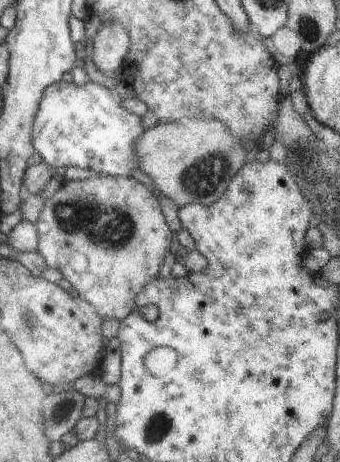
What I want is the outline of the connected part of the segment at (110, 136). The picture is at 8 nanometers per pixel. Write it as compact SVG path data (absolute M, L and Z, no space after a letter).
M64 81L44 90L33 122L33 147L49 167L78 166L104 175L131 175L139 168L136 139L144 132L142 117L128 112L114 90L92 83L77 86Z

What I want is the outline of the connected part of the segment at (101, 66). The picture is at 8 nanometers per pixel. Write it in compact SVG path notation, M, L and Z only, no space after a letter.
M102 23L93 39L92 60L100 72L115 74L127 58L131 40L120 23Z

